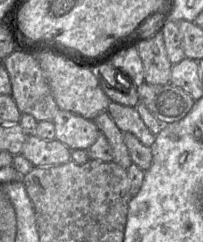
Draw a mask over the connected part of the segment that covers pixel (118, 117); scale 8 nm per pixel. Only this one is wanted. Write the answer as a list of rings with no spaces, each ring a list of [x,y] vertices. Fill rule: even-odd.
[[[111,101],[107,112],[123,133],[132,133],[145,146],[152,146],[156,136],[145,125],[135,107],[124,106]]]

